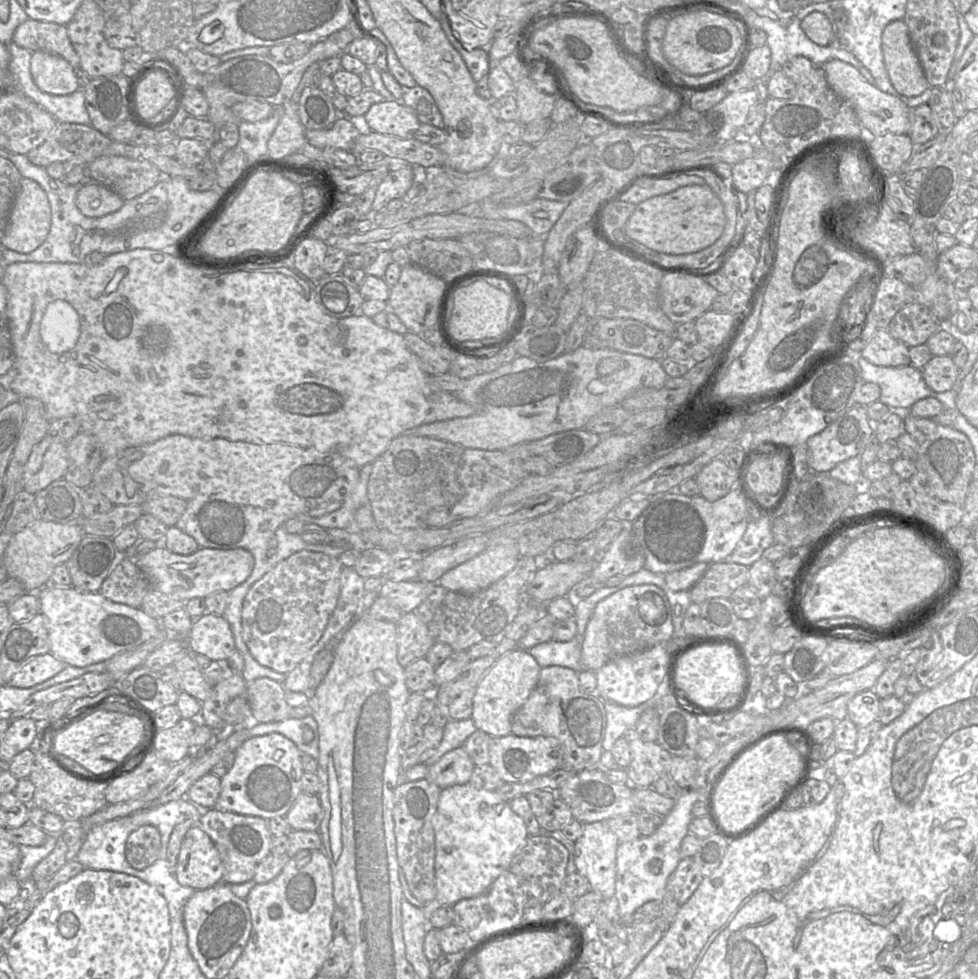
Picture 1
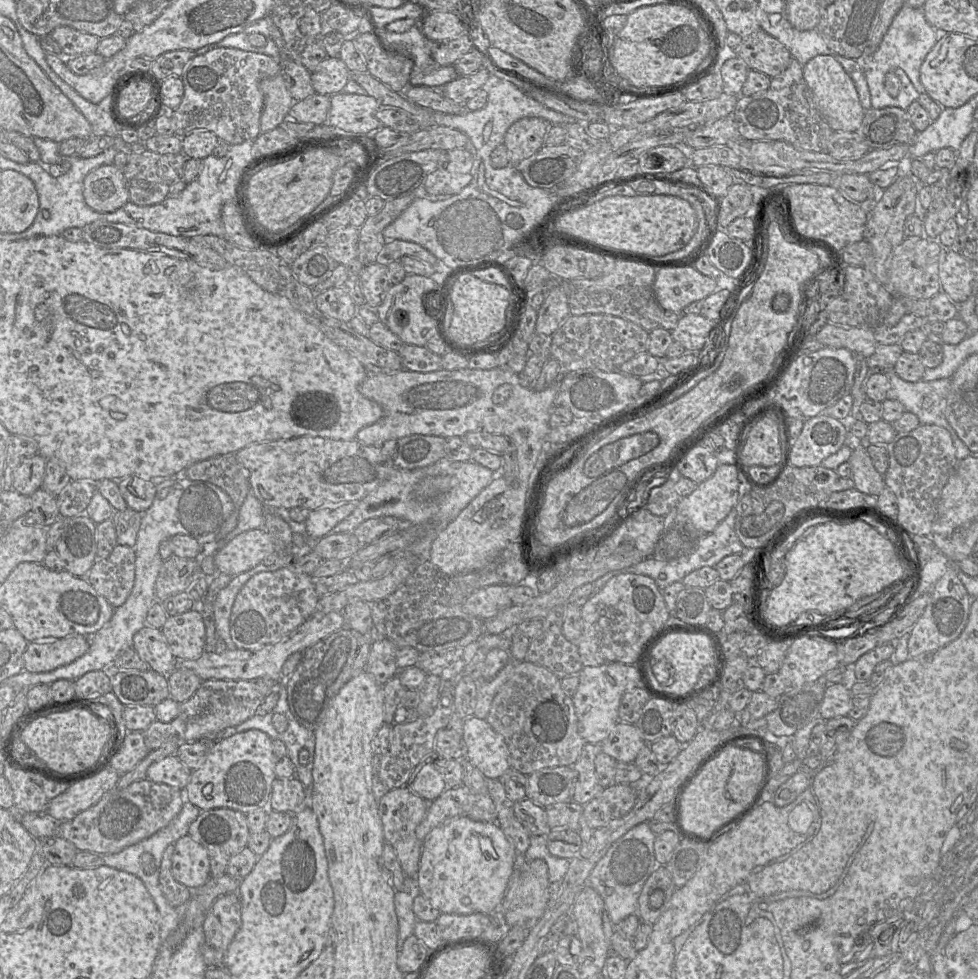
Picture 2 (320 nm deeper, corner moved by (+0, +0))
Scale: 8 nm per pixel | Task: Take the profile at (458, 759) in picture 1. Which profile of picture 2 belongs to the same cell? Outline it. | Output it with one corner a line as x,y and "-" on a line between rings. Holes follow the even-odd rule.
435,752
430,753
413,770
406,785
429,803
437,799
446,789
444,779
437,768
441,759
443,758

